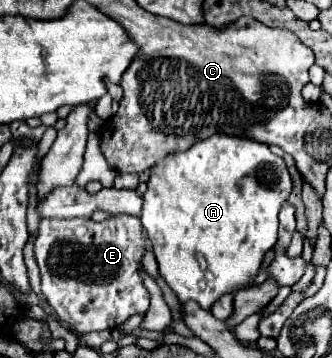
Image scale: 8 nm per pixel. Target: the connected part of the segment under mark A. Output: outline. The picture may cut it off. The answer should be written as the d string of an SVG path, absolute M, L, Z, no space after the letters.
M211 135L201 143L193 143L187 151L159 161L151 169L143 195L141 223L153 245L159 275L177 293L179 301L185 303L193 299L203 309L211 309L221 295L249 287L261 271L265 253L277 243L277 215L289 193L291 175L283 157L277 157L267 145L251 139Z

